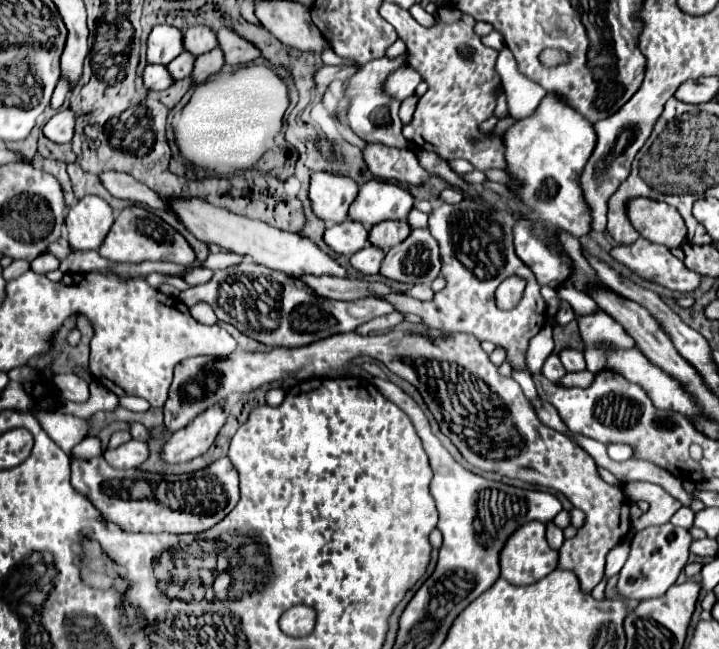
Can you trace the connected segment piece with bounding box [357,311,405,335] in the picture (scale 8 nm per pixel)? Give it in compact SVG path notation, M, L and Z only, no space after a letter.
M395 311L395 313L391 313L391 315L383 315L383 317L375 317L375 319L371 319L367 325L361 325L361 327L357 329L357 333L363 333L363 335L369 335L369 333L379 333L379 331L391 329L391 327L395 327L395 325L403 323L403 321L405 321L403 313Z

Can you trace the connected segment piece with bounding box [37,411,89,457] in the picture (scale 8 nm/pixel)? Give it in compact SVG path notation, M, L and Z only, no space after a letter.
M41 411L37 413L43 429L47 435L71 457L71 449L81 443L89 435L89 419L79 419L79 417L69 417L69 413L59 413L59 411Z

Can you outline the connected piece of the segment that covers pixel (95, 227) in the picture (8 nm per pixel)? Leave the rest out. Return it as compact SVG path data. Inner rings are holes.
M95 195L83 197L69 209L69 215L65 221L67 241L75 251L97 251L99 245L103 243L103 239L107 237L113 221L115 221L115 215L113 215L113 209L107 205L107 201L103 201L101 197L95 197Z

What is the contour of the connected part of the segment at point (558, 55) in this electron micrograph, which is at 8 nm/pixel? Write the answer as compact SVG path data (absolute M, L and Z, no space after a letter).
M545 49L539 56L539 60L545 65L559 65L565 59L567 59L567 55L563 51L555 51L555 49Z

